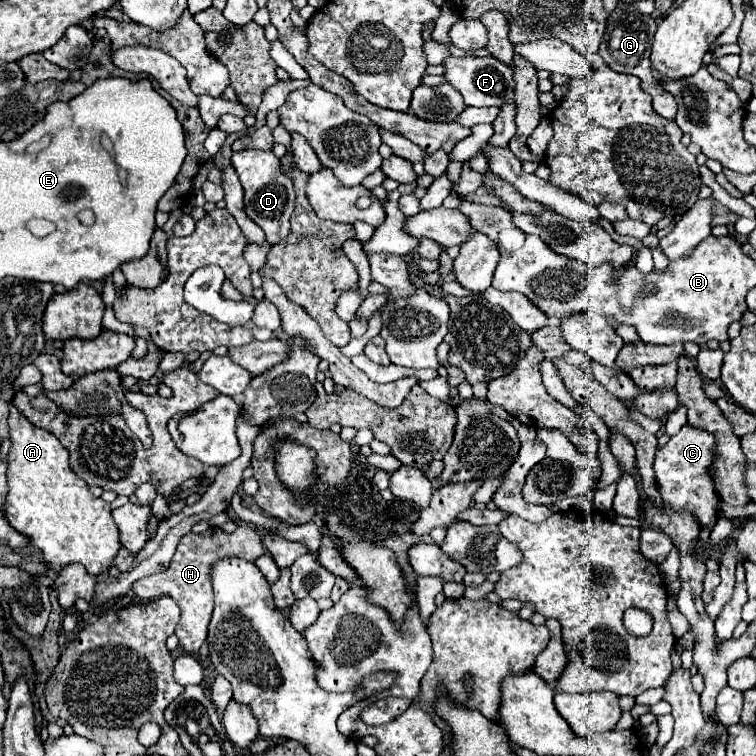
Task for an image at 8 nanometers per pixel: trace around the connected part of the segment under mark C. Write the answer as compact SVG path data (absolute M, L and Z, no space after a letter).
M685 425L677 435L669 439L667 445L657 449L653 463L657 485L665 505L675 509L677 513L691 513L701 527L709 529L713 529L719 519L719 503L721 503L721 497L715 489L715 479L711 475L711 465L717 459L715 449L717 439L713 433Z

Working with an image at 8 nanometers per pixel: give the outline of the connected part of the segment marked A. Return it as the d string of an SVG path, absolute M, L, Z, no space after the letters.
M13 401L9 403L7 423L11 449L7 457L9 493L3 503L3 515L9 525L27 535L55 571L67 563L81 563L91 575L107 571L121 549L111 505L91 495L87 483L71 471L69 451L49 431L35 427Z

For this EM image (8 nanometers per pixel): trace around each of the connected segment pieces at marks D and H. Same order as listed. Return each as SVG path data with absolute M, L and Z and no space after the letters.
M239 151L233 153L231 163L235 165L235 171L239 175L239 181L245 191L245 211L247 215L265 231L267 243L275 245L289 233L289 217L295 207L295 185L293 181L281 173L281 161L273 155L273 151Z
M251 525L237 527L233 533L225 533L219 527L209 527L201 535L187 533L179 541L177 551L175 551L169 567L161 573L155 573L155 575L149 575L149 577L135 581L133 593L141 599L161 597L161 595L173 597L175 603L181 607L179 629L175 629L175 635L179 637L179 645L187 653L197 653L199 647L205 643L207 625L209 625L211 613L213 613L213 585L211 585L213 565L225 557L241 557L245 561L255 563L261 555L265 555L265 545L263 545L261 535Z

